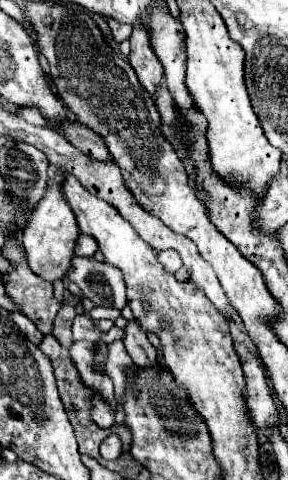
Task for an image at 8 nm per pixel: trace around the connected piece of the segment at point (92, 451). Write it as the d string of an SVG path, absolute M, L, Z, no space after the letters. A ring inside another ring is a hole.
M91 425L91 429L75 429L79 453L87 453L93 459L97 459L99 463L103 463L103 457L99 455L99 449L95 449L95 447L99 447L103 437L109 435L109 433L111 433L109 429L101 429L101 427L95 427L95 425Z

